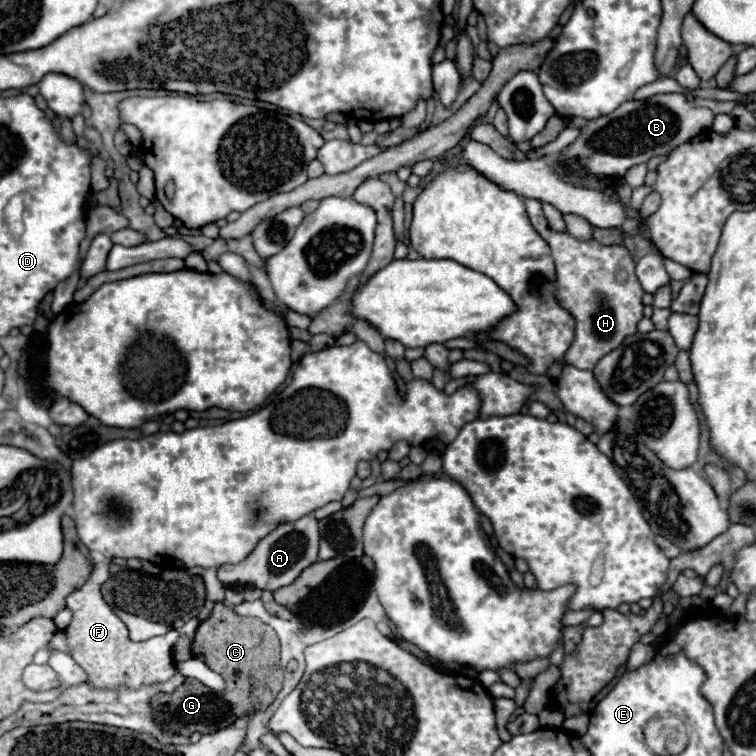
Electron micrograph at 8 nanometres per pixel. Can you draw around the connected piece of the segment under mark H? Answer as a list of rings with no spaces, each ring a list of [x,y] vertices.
[[[540,201],[524,203],[534,229],[552,247],[558,283],[556,297],[576,319],[576,337],[566,353],[566,363],[578,369],[594,369],[594,365],[620,347],[628,335],[638,333],[638,323],[644,317],[644,289],[634,273],[636,259],[624,245],[602,245],[596,239],[584,241],[572,237],[568,231],[554,231],[544,217]]]

